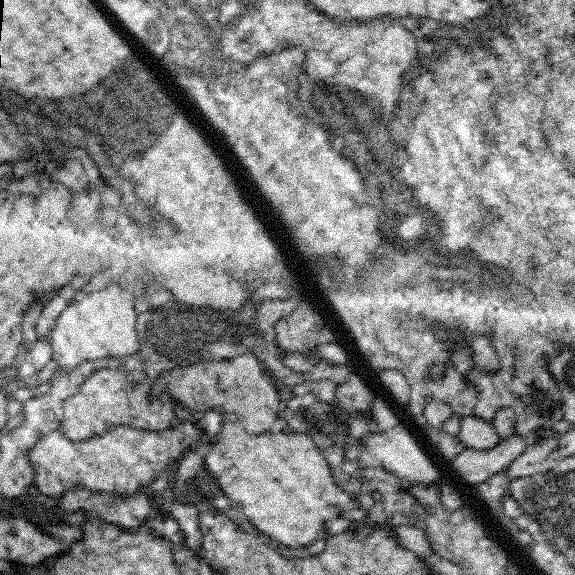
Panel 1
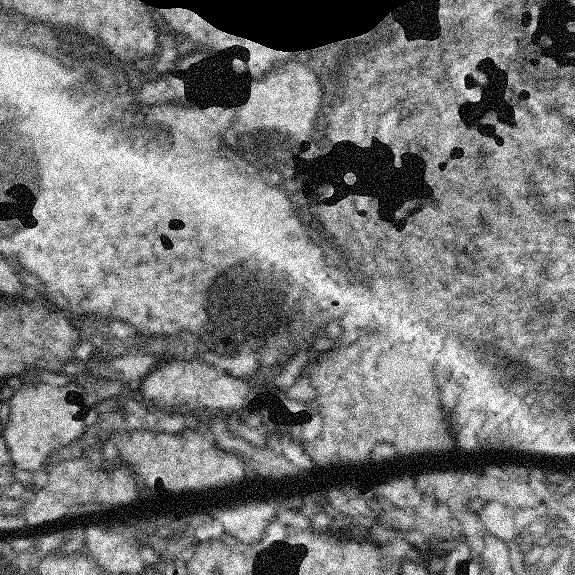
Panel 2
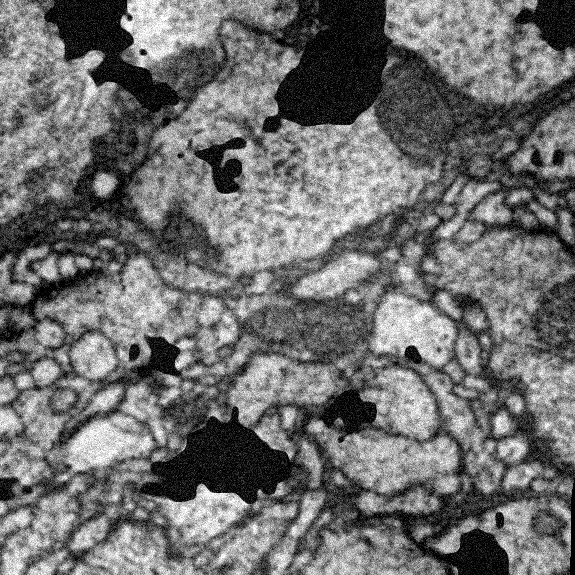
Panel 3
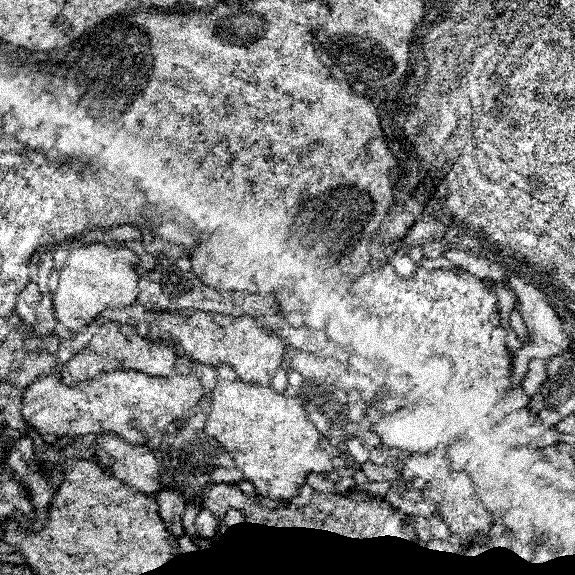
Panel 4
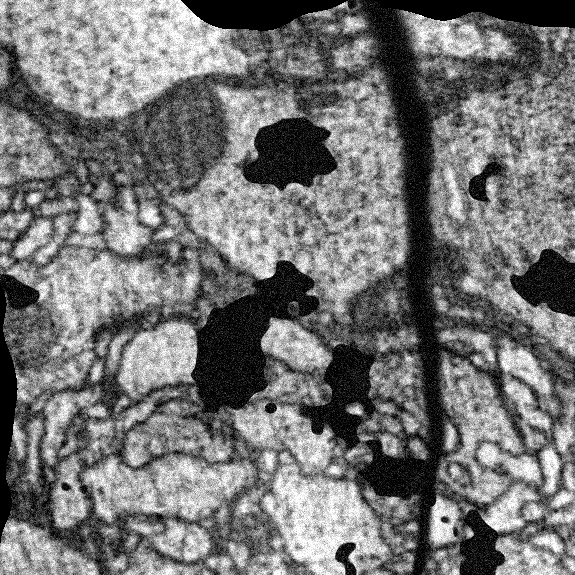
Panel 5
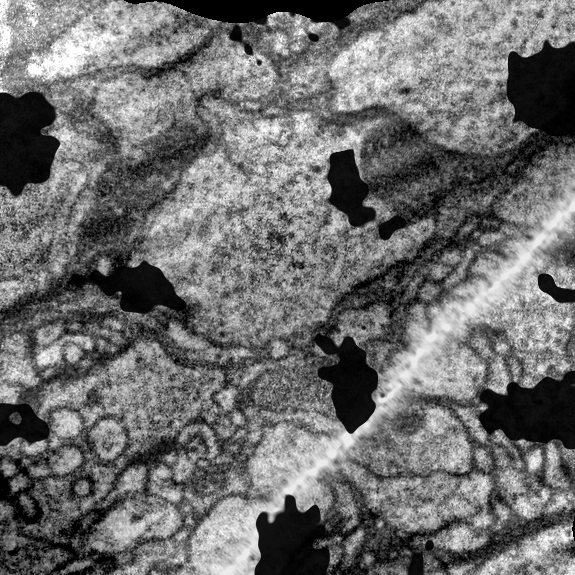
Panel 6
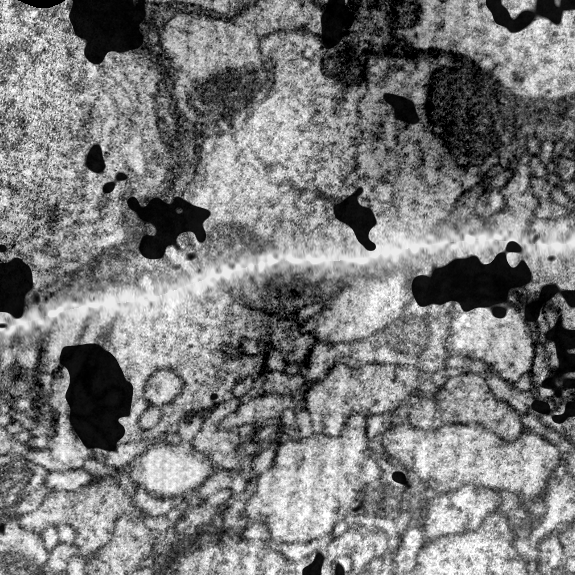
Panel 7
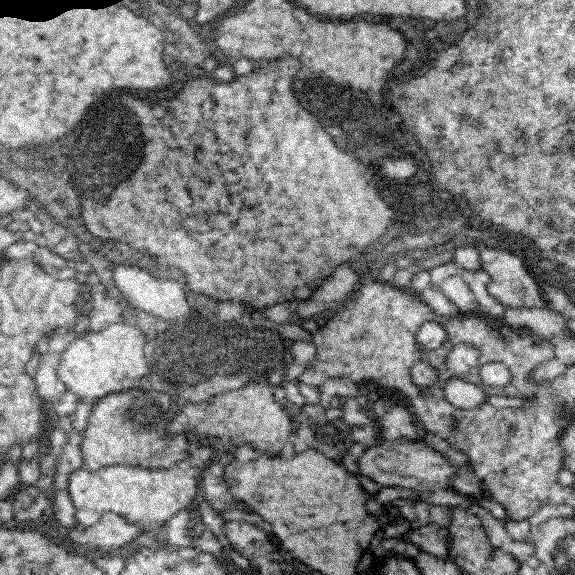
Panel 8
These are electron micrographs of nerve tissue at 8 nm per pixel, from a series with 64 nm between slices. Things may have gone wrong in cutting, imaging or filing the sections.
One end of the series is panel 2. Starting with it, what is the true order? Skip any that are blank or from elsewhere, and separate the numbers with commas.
2, 4, 7, 5, 1, 3, 6, 8

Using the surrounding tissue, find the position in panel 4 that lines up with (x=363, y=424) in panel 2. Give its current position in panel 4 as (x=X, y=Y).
(x=423, y=345)

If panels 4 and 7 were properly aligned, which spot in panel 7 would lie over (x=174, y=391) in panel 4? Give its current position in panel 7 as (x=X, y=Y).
(x=409, y=440)

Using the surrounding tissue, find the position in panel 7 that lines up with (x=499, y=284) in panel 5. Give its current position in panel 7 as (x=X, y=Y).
(x=83, y=231)

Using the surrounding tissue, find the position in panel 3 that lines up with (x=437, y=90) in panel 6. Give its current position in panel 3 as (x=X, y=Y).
(x=453, y=40)

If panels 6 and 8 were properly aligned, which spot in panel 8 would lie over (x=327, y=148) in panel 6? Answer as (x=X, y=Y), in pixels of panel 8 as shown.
(x=171, y=115)

